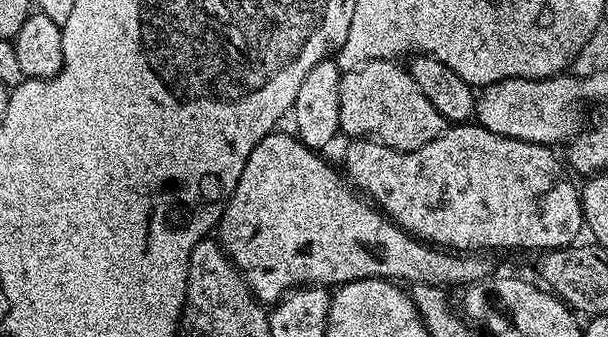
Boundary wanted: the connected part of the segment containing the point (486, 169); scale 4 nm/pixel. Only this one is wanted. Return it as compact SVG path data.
M467 122L464 124L456 124L450 127L447 127L446 131L441 132L439 136L433 140L432 142L428 142L428 146L424 146L420 150L416 150L415 152L397 152L395 148L389 148L388 146L384 146L380 142L376 142L375 140L368 140L365 138L354 138L349 141L350 145L346 148L346 172L345 175L348 177L349 183L353 185L355 189L363 197L369 198L385 215L389 216L391 220L394 221L398 227L403 228L405 232L410 233L411 236L418 237L419 240L433 244L443 250L453 250L455 253L458 254L478 254L481 253L483 250L490 250L486 248L538 248L537 250L549 250L552 248L568 248L571 244L575 243L579 239L578 236L581 232L584 232L584 221L582 218L582 198L579 192L579 189L576 187L574 188L574 184L572 181L566 177L567 169L564 167L563 161L559 159L557 160L556 157L553 156L551 149L547 147L545 144L533 144L532 142L520 142L516 138L504 138L500 134L492 134L487 130L487 128L483 128L481 124L477 122Z

